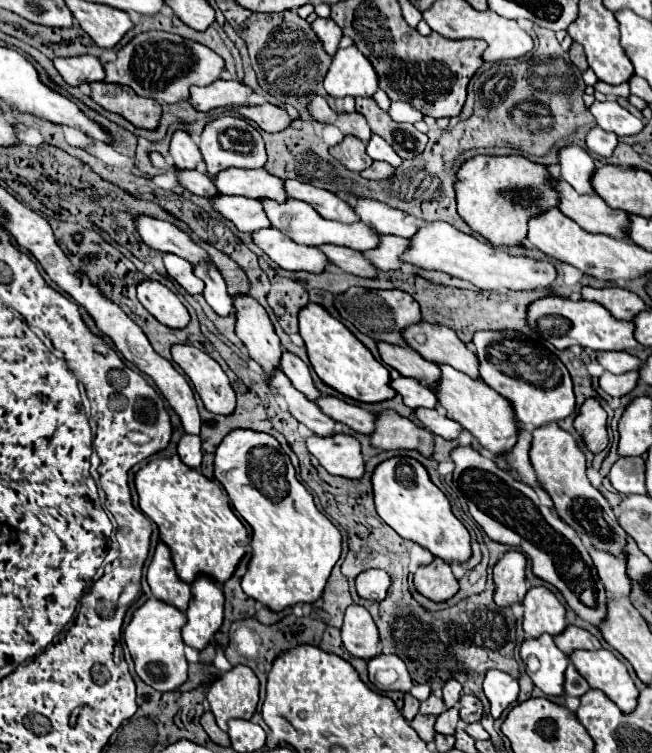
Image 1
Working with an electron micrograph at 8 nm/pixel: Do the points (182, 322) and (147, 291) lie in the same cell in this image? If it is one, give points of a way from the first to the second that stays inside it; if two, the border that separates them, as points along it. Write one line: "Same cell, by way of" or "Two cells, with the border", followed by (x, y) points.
Same cell, by way of (181, 320)

